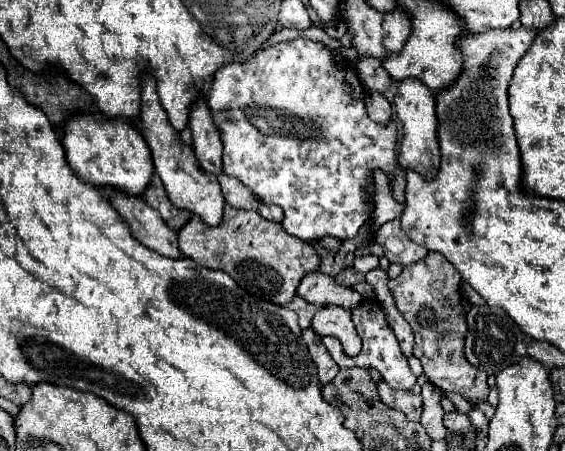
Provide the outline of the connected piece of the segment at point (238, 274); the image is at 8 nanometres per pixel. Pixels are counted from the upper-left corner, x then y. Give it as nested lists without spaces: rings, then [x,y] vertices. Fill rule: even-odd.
[[[229,204],[223,208],[219,226],[209,226],[201,222],[199,216],[193,216],[185,228],[177,232],[177,238],[183,256],[205,268],[227,272],[247,292],[281,306],[293,300],[301,278],[319,266],[317,252],[309,242],[289,236],[279,222],[265,220],[259,212],[235,210],[229,208]]]

